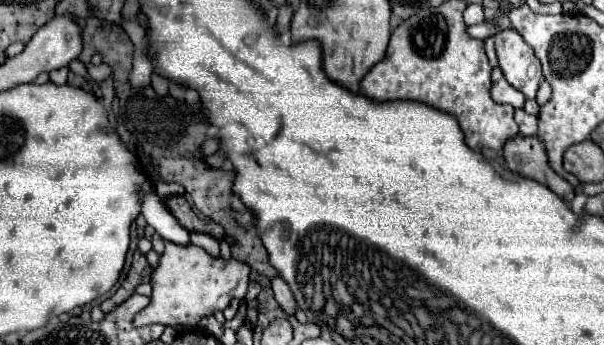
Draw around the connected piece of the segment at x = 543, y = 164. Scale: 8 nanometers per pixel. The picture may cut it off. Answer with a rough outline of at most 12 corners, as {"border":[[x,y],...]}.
{"border":[[539,138],[505,142],[507,168],[545,184],[567,202],[573,186],[549,166]]}

